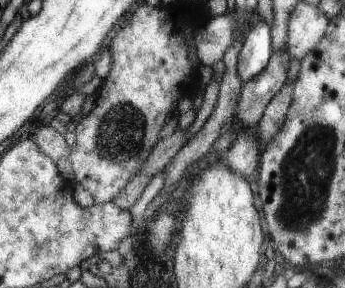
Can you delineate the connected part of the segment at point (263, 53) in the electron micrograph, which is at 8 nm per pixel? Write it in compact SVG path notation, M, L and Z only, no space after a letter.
M260 20L252 26L252 32L243 40L238 54L238 76L242 84L258 77L267 68L273 52L271 26Z

